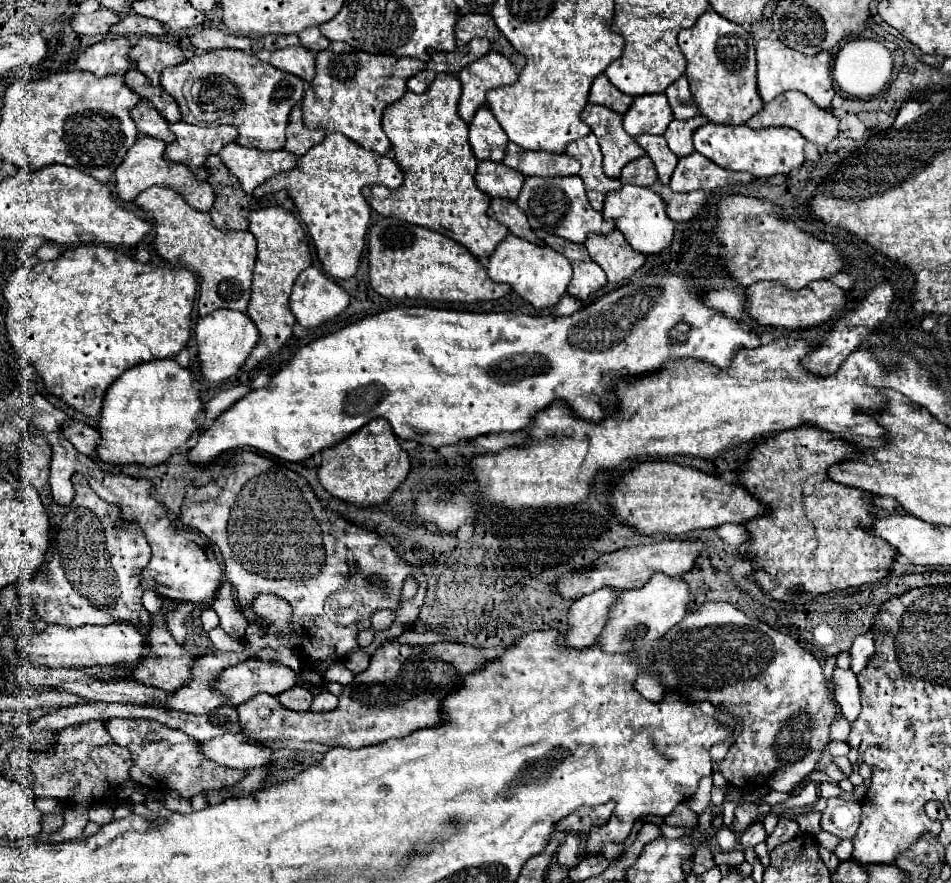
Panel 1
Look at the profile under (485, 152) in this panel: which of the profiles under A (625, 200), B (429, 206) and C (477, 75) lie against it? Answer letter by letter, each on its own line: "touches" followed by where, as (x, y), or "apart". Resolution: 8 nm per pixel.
A: apart
B: touches (470, 144)
C: touches (476, 111)

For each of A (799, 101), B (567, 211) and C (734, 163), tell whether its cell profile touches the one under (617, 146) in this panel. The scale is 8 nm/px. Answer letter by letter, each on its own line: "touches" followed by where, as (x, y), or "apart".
A: apart
B: apart
C: apart

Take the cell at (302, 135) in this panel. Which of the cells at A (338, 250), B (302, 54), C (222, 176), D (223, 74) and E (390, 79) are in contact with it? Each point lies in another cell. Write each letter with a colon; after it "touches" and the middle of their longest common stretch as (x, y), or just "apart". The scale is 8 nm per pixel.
A: touches (313, 145)
B: apart
C: apart
D: touches (286, 125)
E: touches (304, 123)

